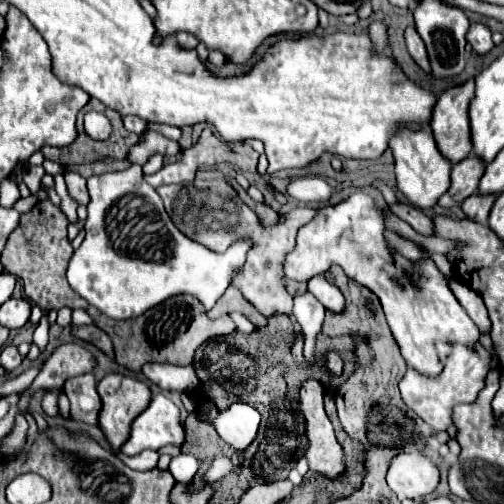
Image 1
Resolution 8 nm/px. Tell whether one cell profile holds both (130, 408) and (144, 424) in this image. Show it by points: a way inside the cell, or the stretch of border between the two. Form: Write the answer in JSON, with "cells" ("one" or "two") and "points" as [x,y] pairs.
{"cells":"two","points":[[120,450],[124,440],[129,438],[131,423],[147,409],[154,393]]}

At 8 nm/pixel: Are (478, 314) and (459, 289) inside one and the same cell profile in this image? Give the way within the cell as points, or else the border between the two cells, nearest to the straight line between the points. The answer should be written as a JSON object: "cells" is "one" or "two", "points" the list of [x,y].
{"cells":"one","points":[[474,301]]}

